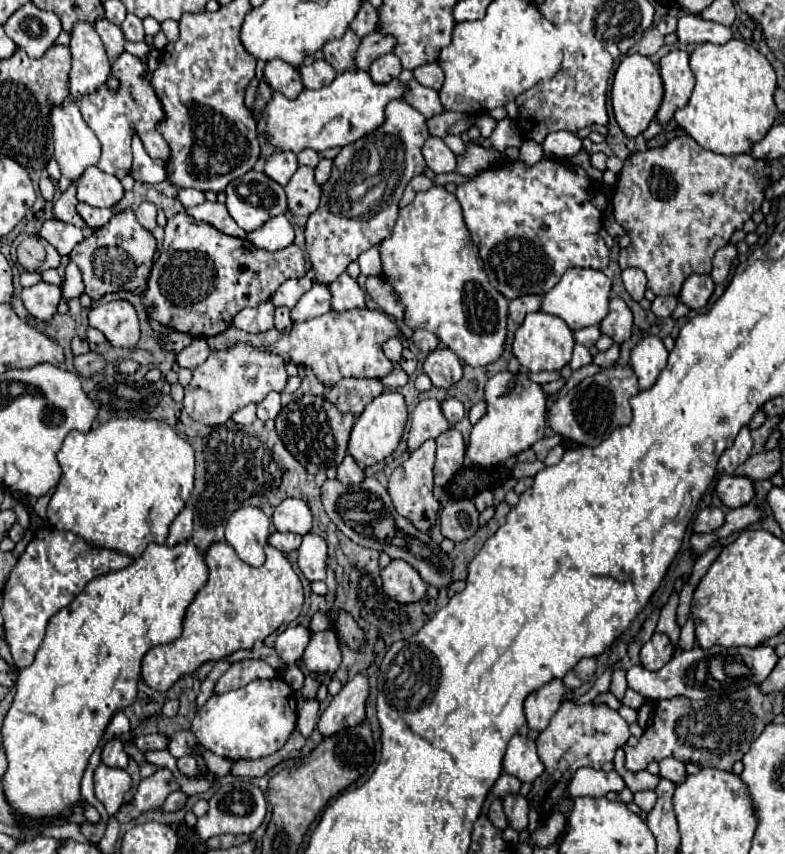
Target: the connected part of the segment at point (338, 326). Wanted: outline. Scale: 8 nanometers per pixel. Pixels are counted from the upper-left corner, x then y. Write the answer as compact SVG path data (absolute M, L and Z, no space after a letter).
M352 309L344 313L330 311L328 315L320 315L316 319L294 323L290 333L282 333L278 329L270 329L266 333L248 335L234 325L222 333L208 337L207 341L212 350L226 350L232 347L236 341L252 343L254 347L268 347L270 351L276 351L288 359L288 363L298 363L312 367L316 377L324 385L336 385L340 379L356 377L356 379L382 379L392 371L392 361L384 355L382 345L390 337L404 337L404 333L398 329L398 325L382 311L370 311L370 309Z

